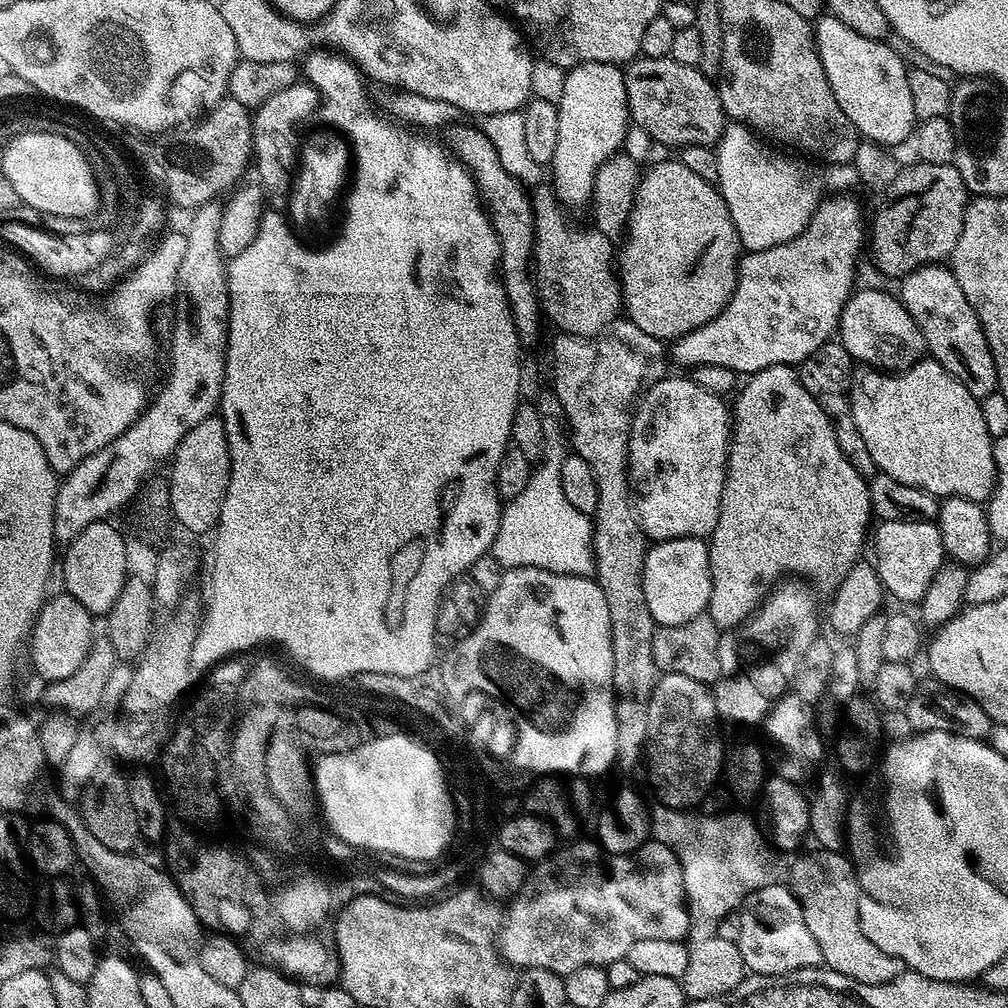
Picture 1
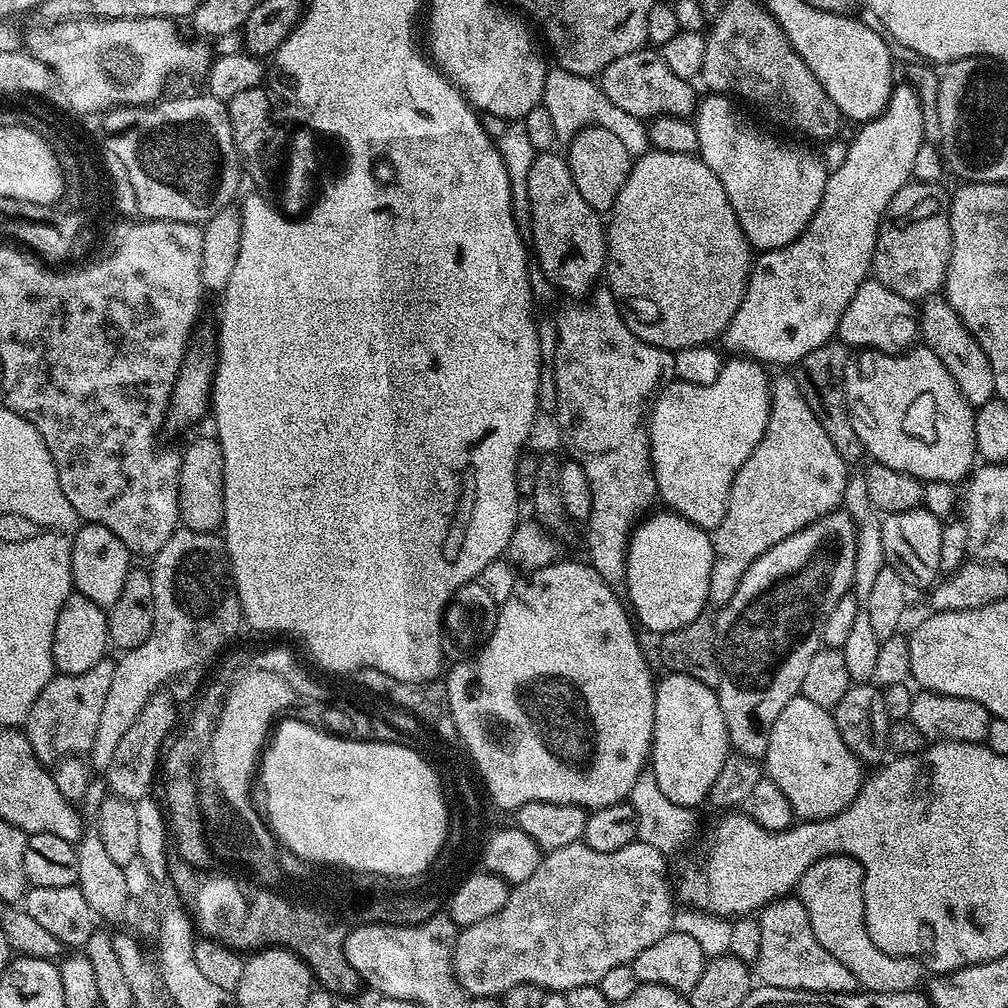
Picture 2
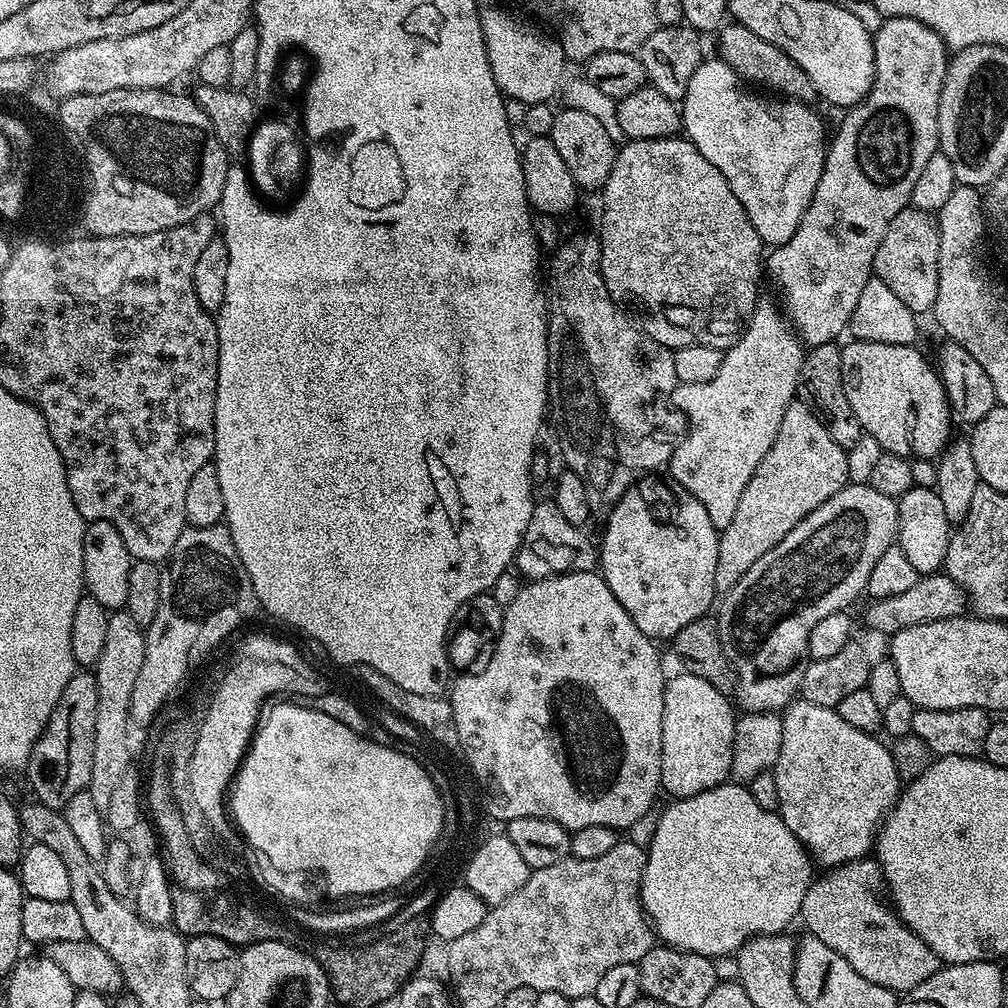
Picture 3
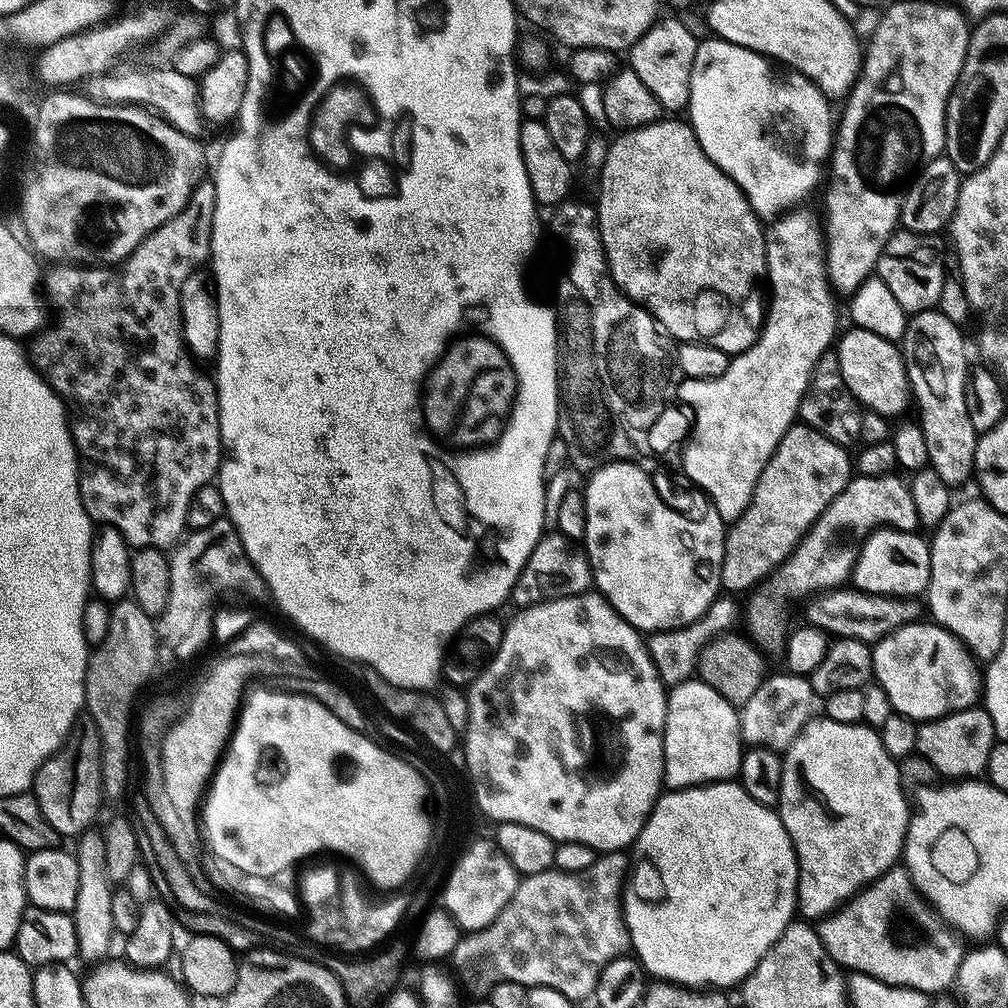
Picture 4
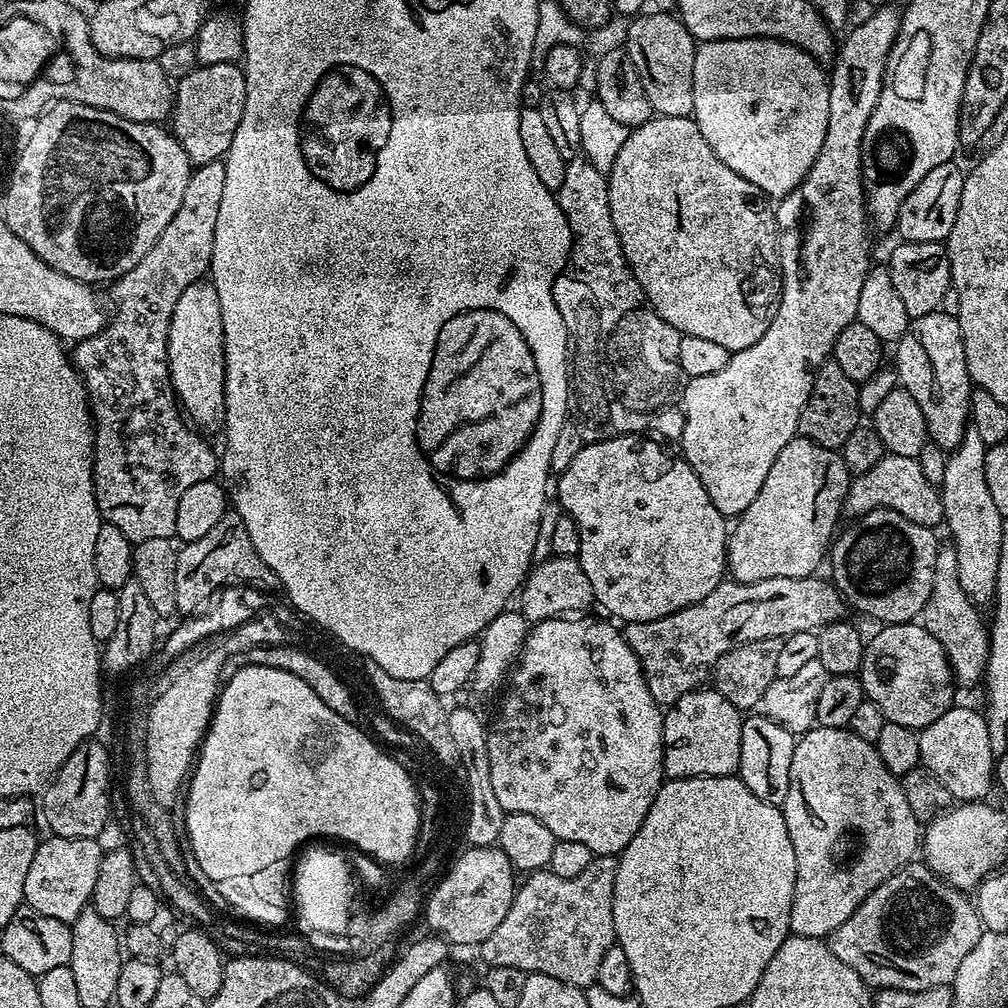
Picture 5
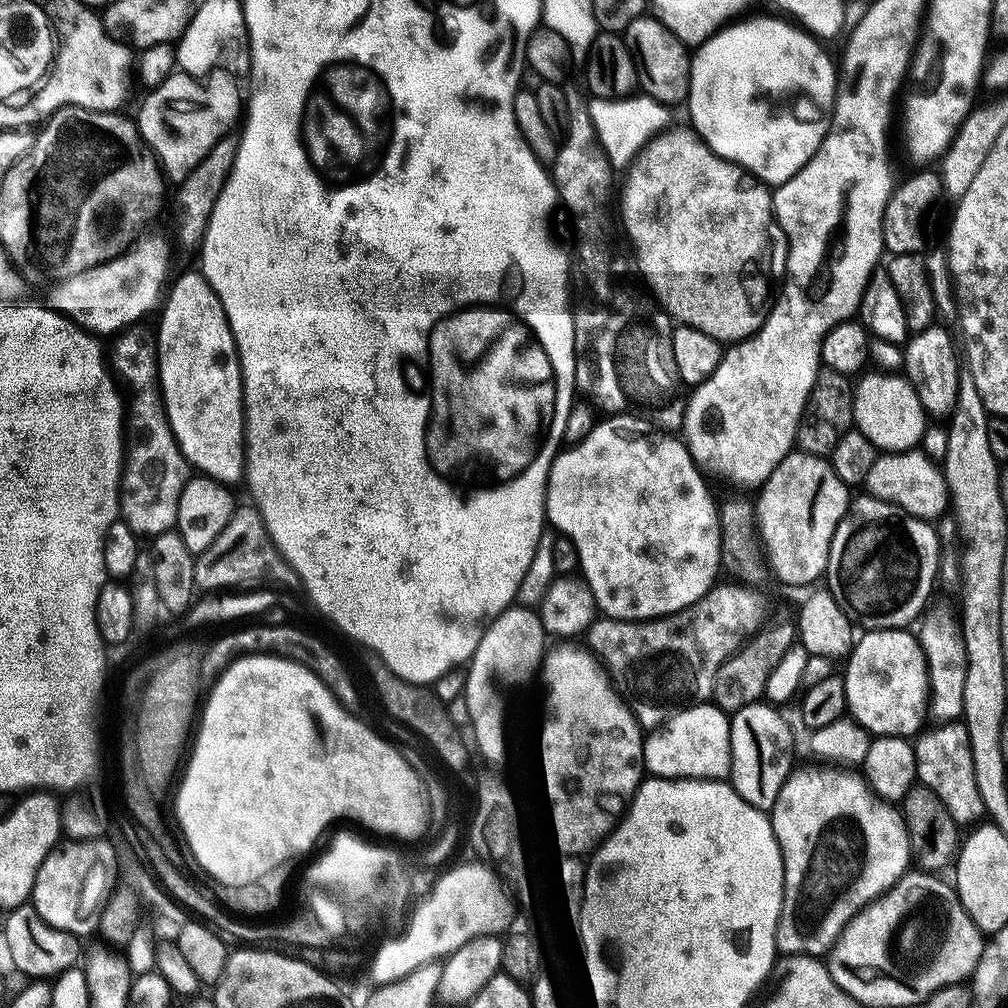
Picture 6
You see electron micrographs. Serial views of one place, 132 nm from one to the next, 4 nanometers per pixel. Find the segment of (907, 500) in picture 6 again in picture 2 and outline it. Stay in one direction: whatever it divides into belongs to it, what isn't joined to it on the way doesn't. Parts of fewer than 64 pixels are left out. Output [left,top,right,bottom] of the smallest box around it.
[715,510,856,762]

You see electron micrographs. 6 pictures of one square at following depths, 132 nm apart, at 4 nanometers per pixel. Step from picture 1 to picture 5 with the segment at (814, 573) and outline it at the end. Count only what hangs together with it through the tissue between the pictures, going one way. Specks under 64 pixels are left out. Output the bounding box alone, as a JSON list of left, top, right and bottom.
[726,434,849,584]

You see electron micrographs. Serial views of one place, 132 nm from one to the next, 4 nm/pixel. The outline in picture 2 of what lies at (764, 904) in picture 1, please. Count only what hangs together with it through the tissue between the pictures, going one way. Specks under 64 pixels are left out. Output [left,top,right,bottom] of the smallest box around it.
[754,898,857,994]

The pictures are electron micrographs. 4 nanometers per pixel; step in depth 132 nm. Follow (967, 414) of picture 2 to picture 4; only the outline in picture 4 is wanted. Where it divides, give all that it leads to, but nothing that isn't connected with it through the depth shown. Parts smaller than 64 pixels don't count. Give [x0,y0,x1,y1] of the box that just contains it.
[834,326,910,418]

